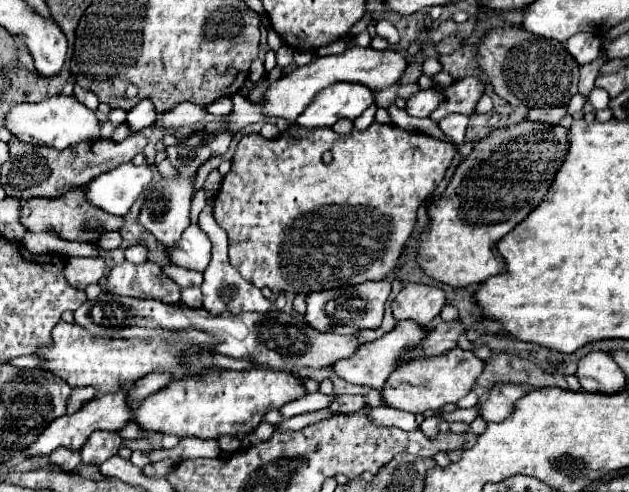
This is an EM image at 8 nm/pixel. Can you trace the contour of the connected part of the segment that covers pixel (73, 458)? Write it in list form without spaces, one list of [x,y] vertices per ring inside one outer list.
[[[56,450],[56,454],[50,454],[48,456],[48,460],[52,462],[52,464],[56,464],[56,466],[60,466],[62,470],[74,470],[80,462],[80,454],[76,454],[74,450]]]

